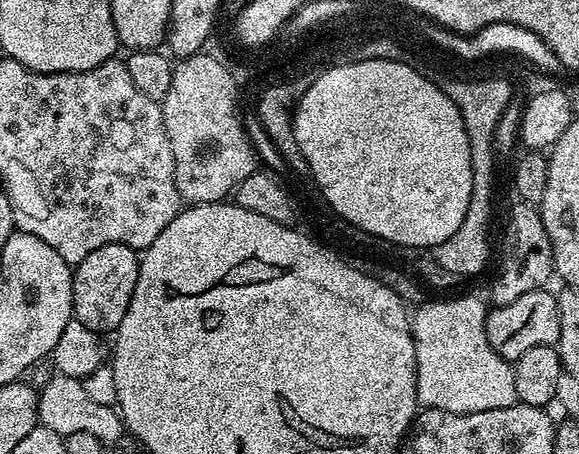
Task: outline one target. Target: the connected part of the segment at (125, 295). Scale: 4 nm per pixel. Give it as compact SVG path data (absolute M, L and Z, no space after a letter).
M106 244L102 248L94 248L86 260L75 263L72 272L72 313L94 333L104 336L115 332L118 324L122 324L122 316L126 316L126 308L130 308L130 296L134 296L134 284L138 284L140 275L140 254L131 250L126 244Z

